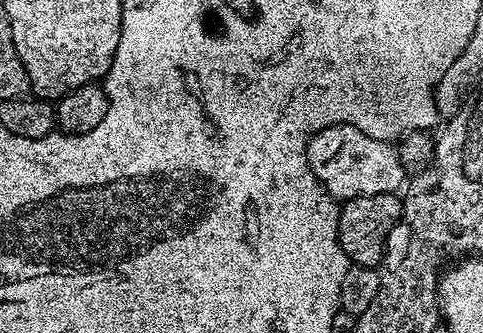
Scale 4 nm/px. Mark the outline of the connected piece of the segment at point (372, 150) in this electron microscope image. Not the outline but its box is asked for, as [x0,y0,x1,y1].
[306,126,408,200]

